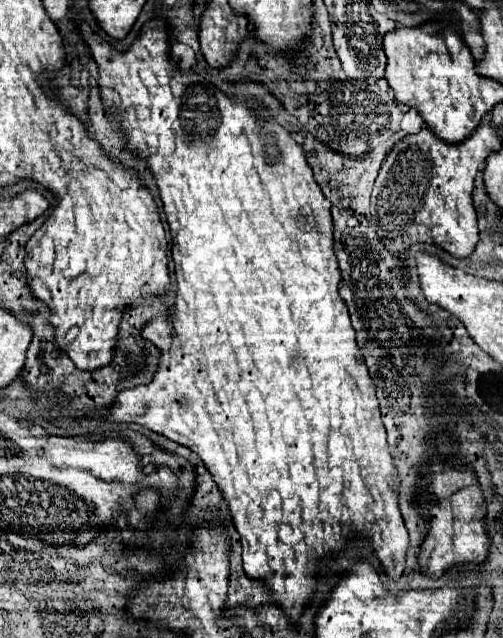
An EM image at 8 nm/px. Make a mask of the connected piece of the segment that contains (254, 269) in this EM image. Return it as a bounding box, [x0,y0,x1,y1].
[79,16,409,620]

